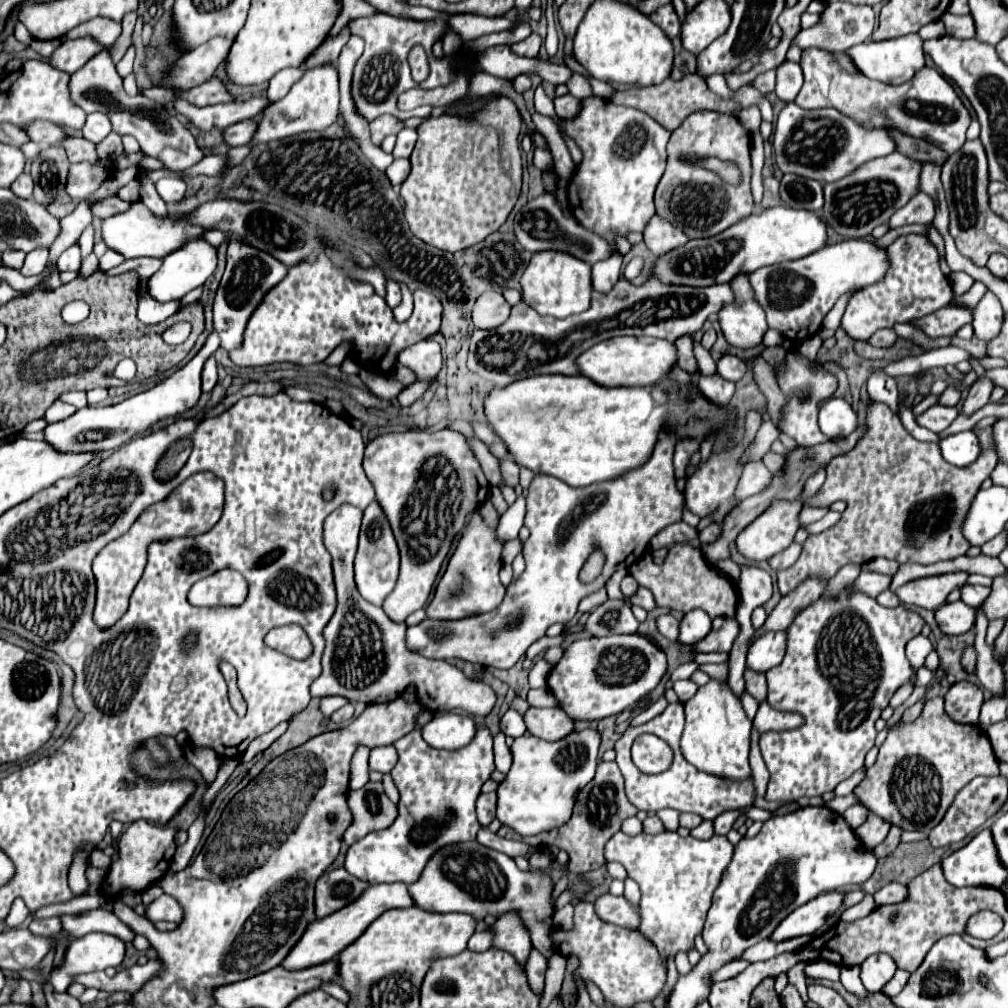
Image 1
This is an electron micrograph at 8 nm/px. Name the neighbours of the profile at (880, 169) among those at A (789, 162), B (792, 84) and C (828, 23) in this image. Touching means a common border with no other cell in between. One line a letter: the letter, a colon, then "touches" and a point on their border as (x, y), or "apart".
A: touches (859, 165)
B: apart
C: apart

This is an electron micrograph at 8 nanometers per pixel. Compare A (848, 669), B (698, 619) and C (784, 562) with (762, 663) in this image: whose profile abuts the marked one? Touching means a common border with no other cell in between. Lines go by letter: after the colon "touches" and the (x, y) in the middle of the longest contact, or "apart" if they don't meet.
A: touches (783, 655)
B: apart
C: apart

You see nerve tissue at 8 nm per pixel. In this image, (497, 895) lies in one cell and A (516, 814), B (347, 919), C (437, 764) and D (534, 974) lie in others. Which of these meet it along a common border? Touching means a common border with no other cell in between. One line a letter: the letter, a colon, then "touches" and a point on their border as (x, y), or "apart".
A: apart
B: touches (410, 895)
C: touches (435, 854)
D: touches (541, 952)

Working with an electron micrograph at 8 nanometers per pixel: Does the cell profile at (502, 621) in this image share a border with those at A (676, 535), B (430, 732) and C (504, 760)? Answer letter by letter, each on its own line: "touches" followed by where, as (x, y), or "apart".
A: touches (661, 530)
B: apart
C: apart

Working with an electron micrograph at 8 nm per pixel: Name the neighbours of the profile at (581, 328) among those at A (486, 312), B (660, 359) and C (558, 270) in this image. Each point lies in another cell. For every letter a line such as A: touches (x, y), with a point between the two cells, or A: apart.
A: touches (505, 321)
B: touches (618, 336)
C: touches (557, 317)

